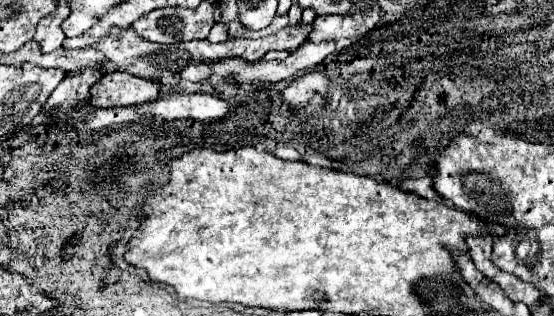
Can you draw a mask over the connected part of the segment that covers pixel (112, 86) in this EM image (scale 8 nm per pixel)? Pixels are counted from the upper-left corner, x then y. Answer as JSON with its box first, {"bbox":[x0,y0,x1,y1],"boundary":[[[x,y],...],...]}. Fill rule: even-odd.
{"bbox":[91,72,159,108],"boundary":[[[113,72],[103,76],[91,88],[91,106],[115,108],[115,106],[137,106],[155,100],[159,94],[159,82],[131,76],[127,72]]]}

